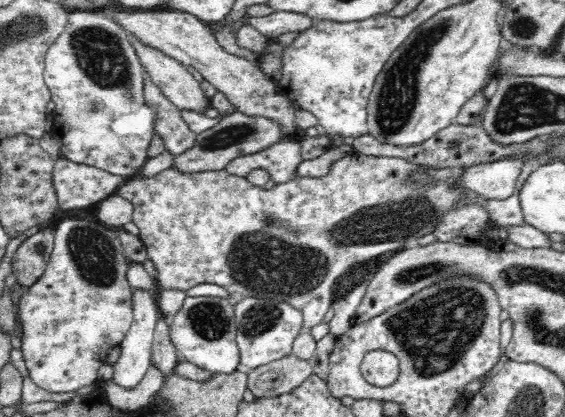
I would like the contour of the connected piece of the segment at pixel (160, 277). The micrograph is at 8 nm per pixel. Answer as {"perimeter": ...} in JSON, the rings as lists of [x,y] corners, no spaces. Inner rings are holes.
{"perimeter":[[[359,153],[353,155],[353,157],[345,157],[345,159],[337,161],[337,163],[333,165],[333,171],[331,171],[327,177],[315,179],[299,176],[297,179],[287,181],[287,183],[276,183],[271,189],[265,189],[263,186],[253,184],[248,176],[241,177],[231,174],[227,172],[227,168],[205,170],[202,172],[183,172],[181,168],[171,166],[159,173],[155,173],[155,175],[134,175],[133,177],[128,177],[117,187],[115,193],[133,204],[132,222],[139,228],[139,236],[146,246],[149,260],[153,264],[155,271],[157,271],[156,281],[161,288],[186,292],[199,284],[215,284],[224,287],[230,294],[237,295],[239,298],[279,298],[279,300],[291,302],[291,305],[295,306],[295,308],[299,308],[299,311],[303,312],[303,329],[309,331],[313,326],[319,324],[325,313],[331,309],[333,304],[333,285],[335,285],[335,281],[337,281],[344,272],[347,272],[354,263],[367,261],[367,259],[373,259],[373,257],[379,257],[379,255],[380,263],[384,263],[391,256],[396,254],[397,251],[404,250],[405,245],[407,245],[411,239],[417,239],[422,235],[432,233],[438,219],[441,219],[443,213],[448,212],[448,209],[461,198],[467,198],[469,202],[483,204],[483,206],[487,208],[487,212],[491,212],[491,220],[493,220],[493,223],[497,226],[523,225],[524,217],[520,206],[519,193],[528,180],[529,175],[543,164],[545,164],[543,157],[531,159],[531,161],[524,163],[521,168],[521,173],[519,173],[519,179],[517,179],[517,185],[515,185],[515,195],[511,195],[509,199],[503,200],[502,202],[484,199],[484,197],[480,197],[477,193],[472,193],[472,191],[466,191],[466,189],[460,189],[460,187],[450,185],[450,179],[456,171],[455,169],[434,169],[429,168],[429,166],[423,166],[423,168],[435,178],[435,185],[423,185],[423,187],[420,187],[420,185],[414,185],[414,183],[406,183],[406,175],[411,170],[418,168],[418,166],[414,166],[410,161],[400,157],[364,156]]]}

